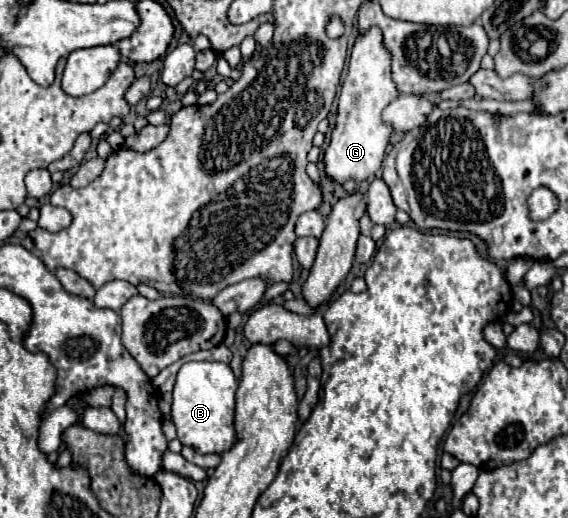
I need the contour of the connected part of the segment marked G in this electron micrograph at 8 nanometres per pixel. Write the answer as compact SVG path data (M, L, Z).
M371 26L357 36L349 56L349 68L339 96L337 124L323 158L327 176L339 184L349 178L363 182L381 168L389 138L393 134L393 126L383 122L383 110L397 96L399 90L391 78L391 52L383 44L383 32L377 26Z

